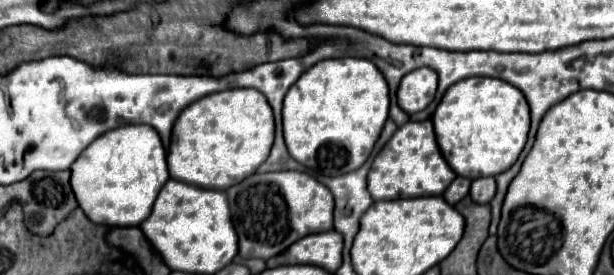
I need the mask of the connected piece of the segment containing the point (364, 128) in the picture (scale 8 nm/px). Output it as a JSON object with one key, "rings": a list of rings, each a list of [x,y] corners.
{"rings":[[[365,58],[321,60],[309,68],[283,100],[283,136],[289,154],[303,166],[331,176],[343,176],[357,170],[371,154],[389,114],[389,88],[383,74]]]}

